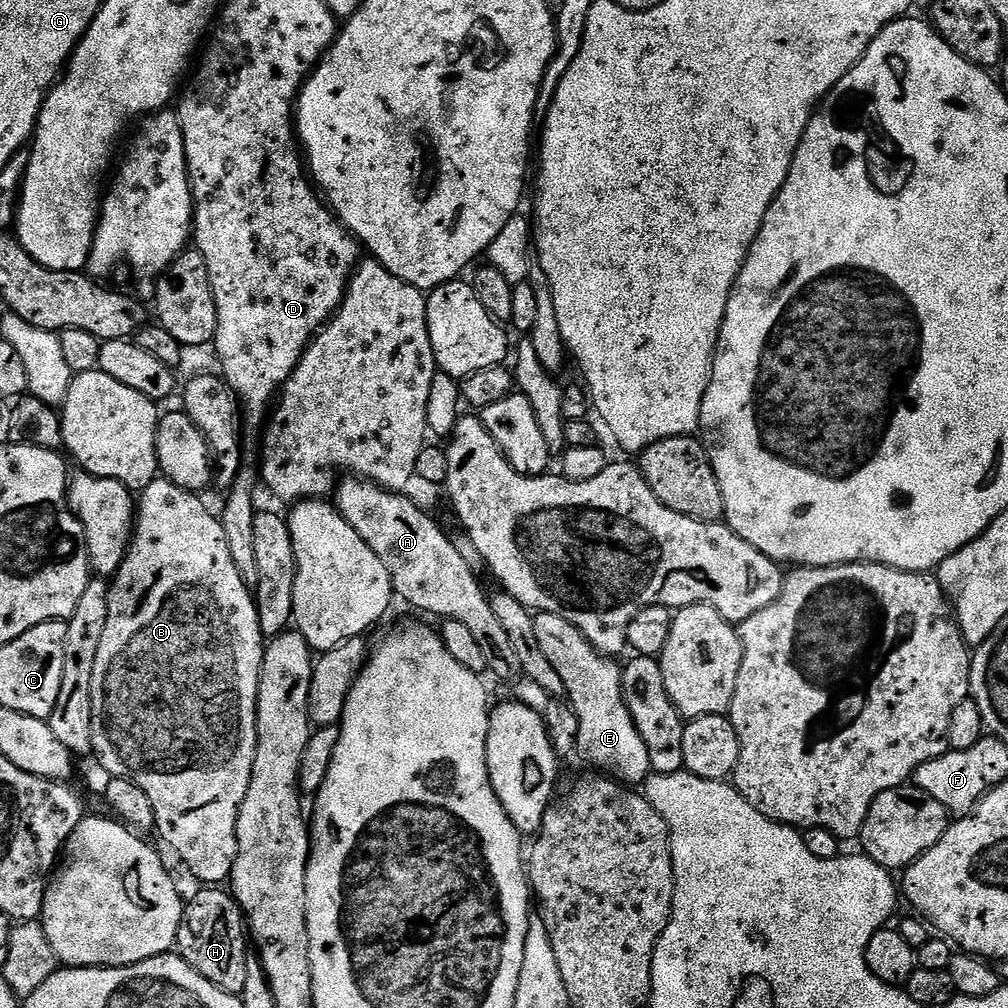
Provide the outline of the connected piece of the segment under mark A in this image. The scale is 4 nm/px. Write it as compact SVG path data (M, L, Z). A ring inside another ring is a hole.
M355 474L345 476L348 477L345 480L343 477L334 489L334 497L336 496L334 507L342 514L342 518L346 518L346 522L350 526L354 526L354 530L358 530L358 538L362 538L362 542L366 542L366 546L370 546L370 550L374 550L374 554L378 554L378 558L382 558L386 570L390 570L393 593L399 599L401 596L410 607L417 608L420 612L429 612L432 616L440 616L441 621L457 620L462 622L462 626L469 628L470 634L474 634L474 638L478 638L478 646L486 658L487 671L493 672L500 680L515 681L521 675L518 654L514 651L506 630L502 630L497 616L494 615L489 593L487 591L484 593L484 588L480 585L481 577L470 572L461 555L454 550L449 533L443 532L408 497L408 494L390 492L387 488L382 488L380 485L372 483L371 480Z

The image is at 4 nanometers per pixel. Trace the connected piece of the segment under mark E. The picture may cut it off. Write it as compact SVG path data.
M536 612L532 617L534 624L534 635L538 638L538 646L542 646L542 654L546 654L546 659L550 661L550 666L554 666L554 671L558 673L558 678L562 678L562 686L564 687L564 696L572 706L574 714L578 720L578 734L575 751L580 754L581 758L588 764L593 764L593 769L599 770L603 775L625 785L640 786L648 779L652 772L650 766L650 754L646 754L646 744L642 742L642 738L638 734L638 730L634 726L634 718L630 718L630 710L626 710L626 706L622 702L622 686L620 685L620 669L621 665L615 659L609 658L601 654L598 649L587 640L582 633L577 630L570 622L566 622L566 618L562 618L558 614L550 614L549 612Z

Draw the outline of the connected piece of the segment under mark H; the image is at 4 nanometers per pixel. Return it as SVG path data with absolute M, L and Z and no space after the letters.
M204 886L199 890L201 892L192 901L187 901L176 935L176 948L184 961L202 974L202 978L214 982L214 986L222 990L238 994L246 986L246 962L250 959L250 940L246 935L244 913L235 896L223 887Z

